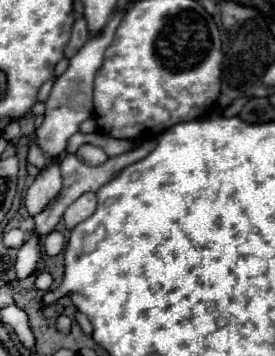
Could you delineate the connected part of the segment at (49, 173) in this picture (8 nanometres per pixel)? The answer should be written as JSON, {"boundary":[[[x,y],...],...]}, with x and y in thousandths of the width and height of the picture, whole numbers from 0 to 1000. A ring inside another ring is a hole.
{"boundary":[[[182,449],[182,461],[145,483],[145,494],[124,506],[124,517],[102,528],[95,545],[95,584],[124,607],[145,596],[189,556],[211,551],[225,528],[225,500],[218,500],[218,461],[211,449]]]}

